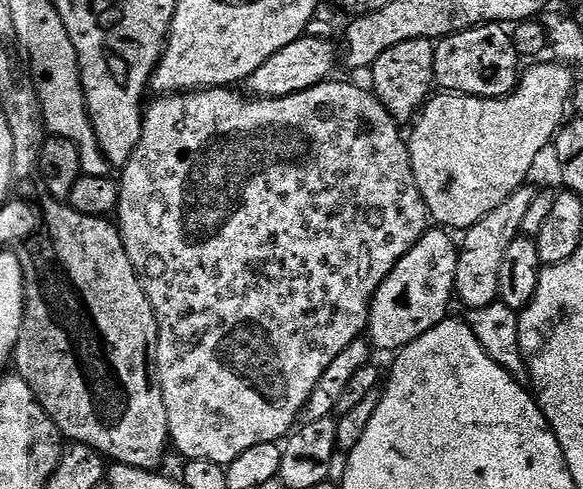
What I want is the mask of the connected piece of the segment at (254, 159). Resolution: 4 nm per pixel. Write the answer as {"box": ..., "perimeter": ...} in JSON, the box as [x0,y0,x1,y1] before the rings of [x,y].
{"box":[116,80,428,466],"perimeter":[[[338,80],[322,81],[316,87],[308,87],[308,91],[300,91],[296,95],[288,95],[287,97],[251,96],[250,101],[245,101],[237,93],[239,90],[234,87],[200,89],[189,93],[171,93],[159,96],[154,99],[158,101],[152,102],[153,100],[151,100],[145,106],[140,143],[136,147],[136,151],[132,151],[128,163],[121,166],[122,177],[120,176],[118,187],[120,199],[116,210],[116,224],[118,232],[122,234],[124,247],[128,251],[128,259],[133,263],[134,270],[141,277],[142,285],[146,288],[146,294],[152,303],[154,313],[158,316],[156,384],[162,389],[164,407],[168,411],[170,445],[173,448],[178,448],[179,455],[186,461],[208,459],[212,463],[228,466],[236,459],[236,455],[248,451],[248,447],[256,447],[260,443],[281,442],[299,424],[302,408],[305,407],[312,395],[312,387],[316,387],[316,383],[320,383],[320,375],[324,375],[324,371],[328,371],[332,359],[336,359],[336,355],[340,355],[340,351],[344,351],[344,347],[348,347],[348,343],[359,340],[367,332],[370,323],[370,301],[373,299],[375,291],[380,287],[380,283],[384,283],[384,279],[392,271],[392,267],[396,267],[396,263],[400,263],[400,259],[410,250],[410,247],[426,234],[428,228],[426,204],[420,195],[420,187],[414,178],[407,138],[404,133],[398,130],[401,129],[399,122],[395,121],[394,116],[378,102],[378,98],[369,88],[361,89],[358,85],[349,85],[346,81]]]}

